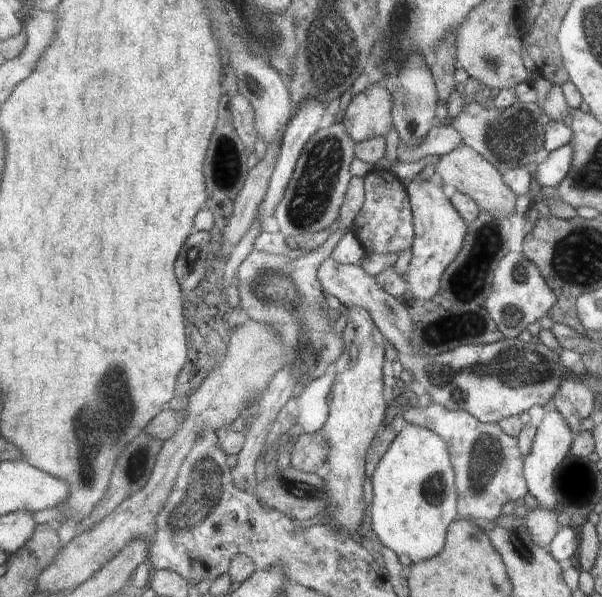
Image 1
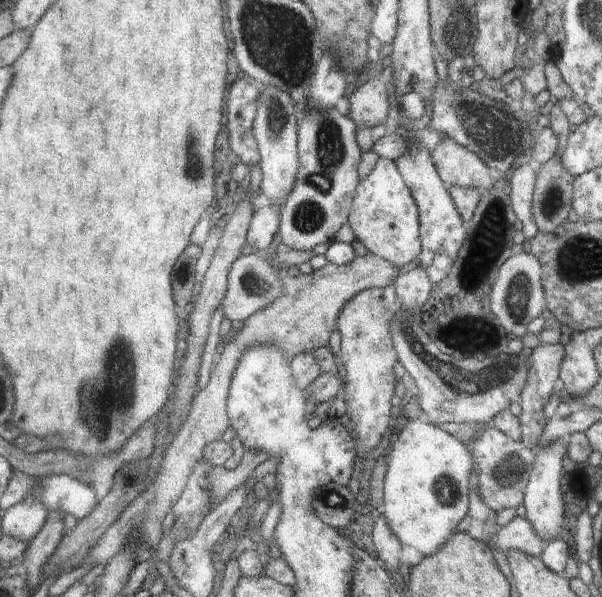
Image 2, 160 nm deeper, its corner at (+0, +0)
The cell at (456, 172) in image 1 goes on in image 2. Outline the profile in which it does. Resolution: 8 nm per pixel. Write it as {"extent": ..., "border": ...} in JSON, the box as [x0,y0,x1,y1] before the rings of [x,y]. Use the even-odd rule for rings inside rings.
{"extent":[431,137,495,192],"border":[[[442,137],[431,152],[440,178],[450,186],[472,187],[480,192],[495,185],[487,163],[450,137]]]}

